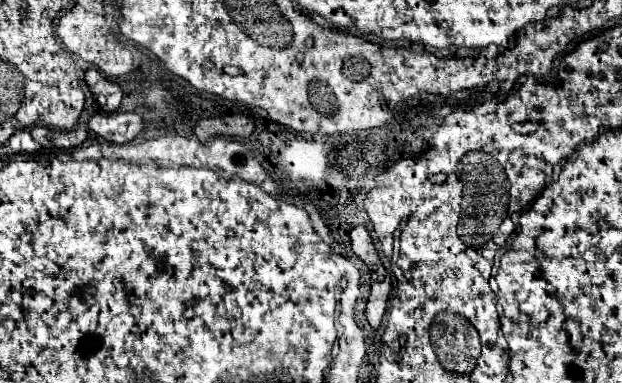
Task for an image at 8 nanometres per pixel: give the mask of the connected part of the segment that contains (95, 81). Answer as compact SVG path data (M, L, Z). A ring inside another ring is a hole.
M86 70L84 80L86 80L86 84L88 84L88 88L90 88L90 92L92 92L94 98L106 96L106 100L108 100L106 106L104 106L106 112L114 112L120 106L122 88L114 80L110 80L108 76L104 76L98 70Z

